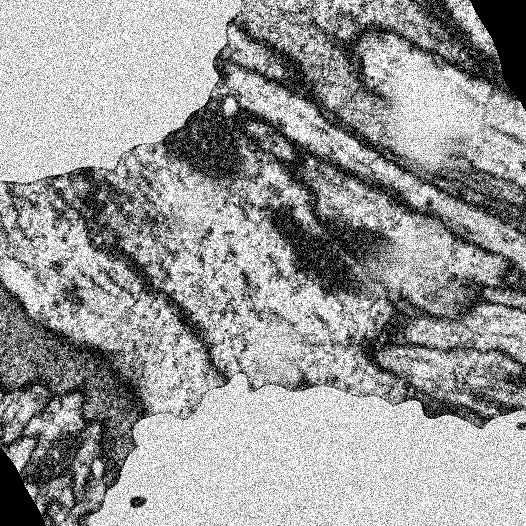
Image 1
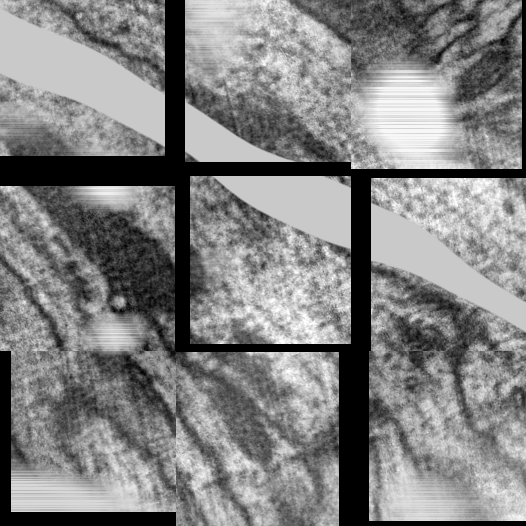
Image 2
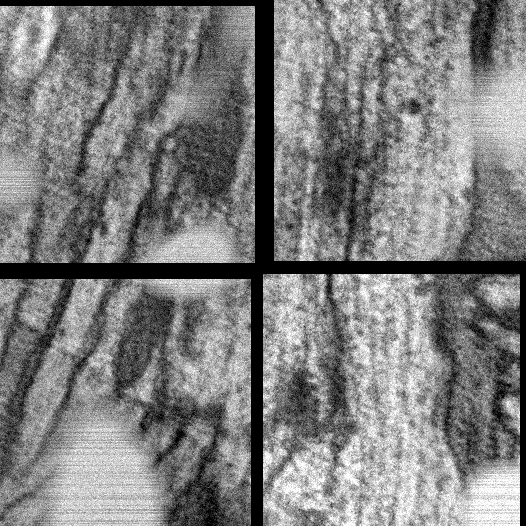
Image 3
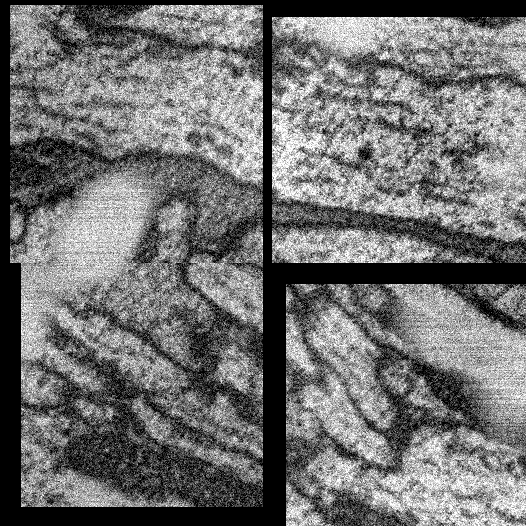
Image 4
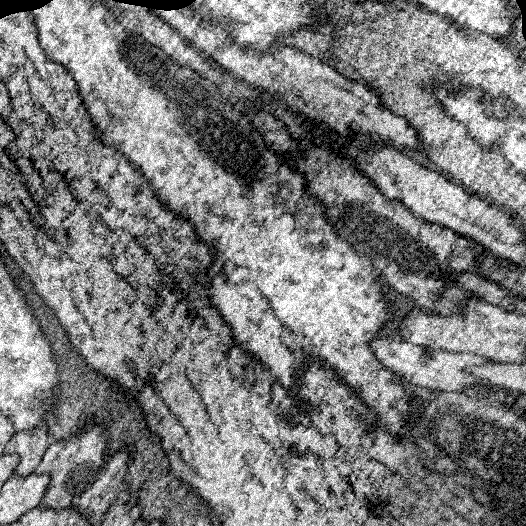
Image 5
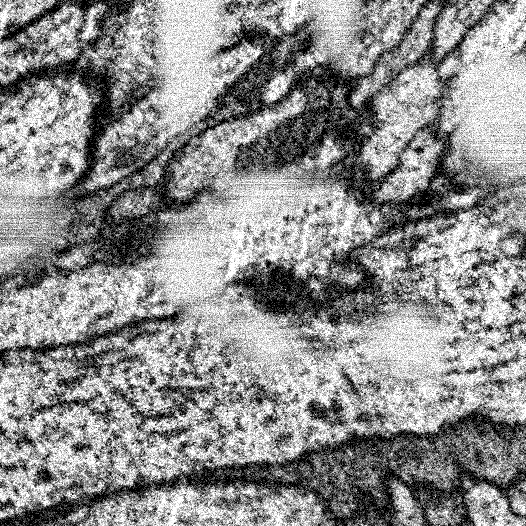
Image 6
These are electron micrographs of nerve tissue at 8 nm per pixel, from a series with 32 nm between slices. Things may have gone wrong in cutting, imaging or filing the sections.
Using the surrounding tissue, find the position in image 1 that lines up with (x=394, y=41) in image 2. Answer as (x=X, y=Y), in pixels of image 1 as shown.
(x=19, y=371)

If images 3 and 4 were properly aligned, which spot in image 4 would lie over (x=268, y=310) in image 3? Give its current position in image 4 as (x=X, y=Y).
(x=473, y=525)

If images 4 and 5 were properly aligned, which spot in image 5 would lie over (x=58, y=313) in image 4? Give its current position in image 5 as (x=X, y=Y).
(x=386, y=125)

